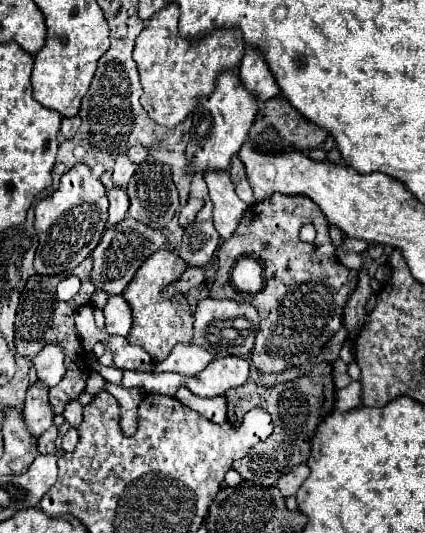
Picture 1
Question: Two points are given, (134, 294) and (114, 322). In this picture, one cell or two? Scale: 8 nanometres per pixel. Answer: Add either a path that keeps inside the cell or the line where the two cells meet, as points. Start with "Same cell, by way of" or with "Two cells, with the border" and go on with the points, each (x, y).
Two cells, with the border (122, 295), (125, 298), (125, 301), (129, 303), (129, 307), (132, 311), (132, 327), (129, 331), (129, 334), (126, 336)

